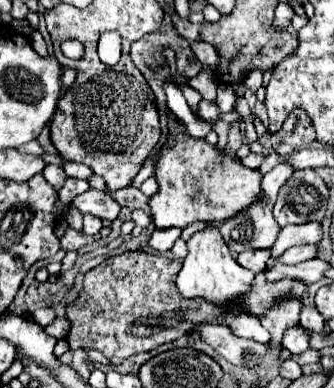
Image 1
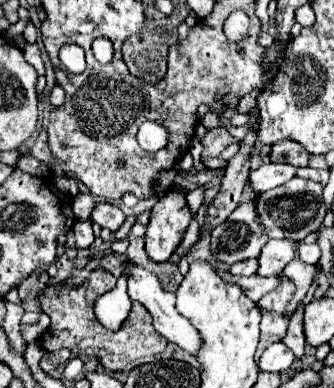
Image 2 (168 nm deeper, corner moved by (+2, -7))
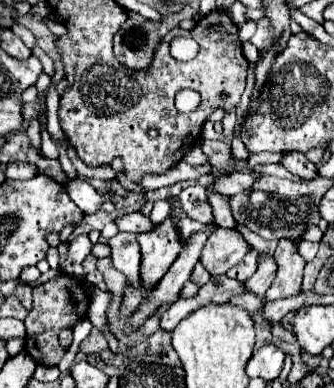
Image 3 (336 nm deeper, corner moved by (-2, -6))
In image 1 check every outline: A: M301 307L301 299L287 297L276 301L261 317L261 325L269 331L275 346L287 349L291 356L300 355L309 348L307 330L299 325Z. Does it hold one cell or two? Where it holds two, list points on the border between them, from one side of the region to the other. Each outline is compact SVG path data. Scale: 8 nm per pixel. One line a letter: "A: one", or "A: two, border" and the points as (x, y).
A: two, border (298, 325), (292, 326), (280, 337), (280, 346)

